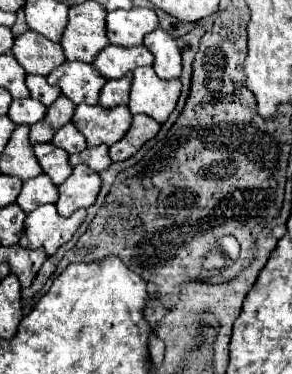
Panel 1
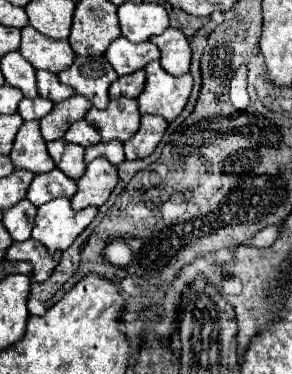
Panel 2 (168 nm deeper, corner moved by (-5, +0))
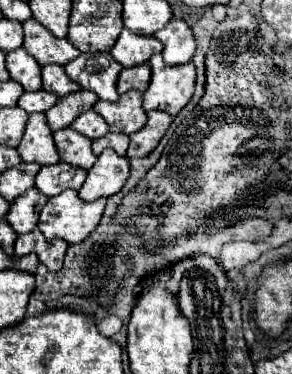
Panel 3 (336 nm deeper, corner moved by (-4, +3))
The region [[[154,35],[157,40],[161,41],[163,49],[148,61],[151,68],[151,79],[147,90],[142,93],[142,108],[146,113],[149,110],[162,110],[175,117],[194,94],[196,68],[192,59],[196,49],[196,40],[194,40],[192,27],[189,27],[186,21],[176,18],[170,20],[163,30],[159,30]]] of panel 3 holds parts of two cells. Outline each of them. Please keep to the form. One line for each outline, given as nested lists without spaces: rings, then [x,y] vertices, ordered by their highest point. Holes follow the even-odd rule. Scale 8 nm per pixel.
[[[173,18],[163,30],[159,30],[154,35],[163,45],[160,54],[165,64],[178,66],[192,61],[196,40],[194,40],[192,27],[189,27],[186,21]]]
[[[154,54],[148,61],[151,79],[147,90],[143,92],[142,108],[162,110],[172,117],[177,116],[191,100],[195,90],[196,68],[193,62],[168,66],[162,55]]]

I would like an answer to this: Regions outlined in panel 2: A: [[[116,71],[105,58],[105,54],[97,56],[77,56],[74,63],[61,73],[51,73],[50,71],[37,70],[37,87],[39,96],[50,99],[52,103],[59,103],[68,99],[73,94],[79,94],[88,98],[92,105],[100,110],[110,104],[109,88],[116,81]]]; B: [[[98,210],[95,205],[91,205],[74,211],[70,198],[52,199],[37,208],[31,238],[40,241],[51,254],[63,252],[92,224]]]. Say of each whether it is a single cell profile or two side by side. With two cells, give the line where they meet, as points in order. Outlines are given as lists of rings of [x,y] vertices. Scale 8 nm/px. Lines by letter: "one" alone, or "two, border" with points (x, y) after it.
A: two, border (57, 73), (59, 80), (67, 84), (75, 93)
B: one

